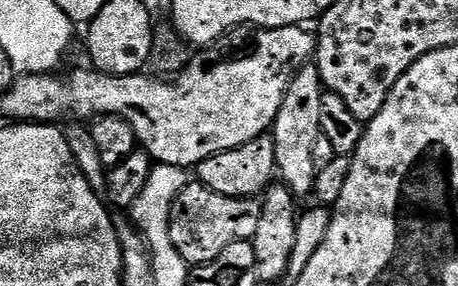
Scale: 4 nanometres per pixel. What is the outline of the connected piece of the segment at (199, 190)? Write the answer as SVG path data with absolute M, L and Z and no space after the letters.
M189 182L181 190L171 211L173 246L189 266L208 264L225 246L238 240L254 241L261 222L262 203L252 198L229 198L198 182Z

